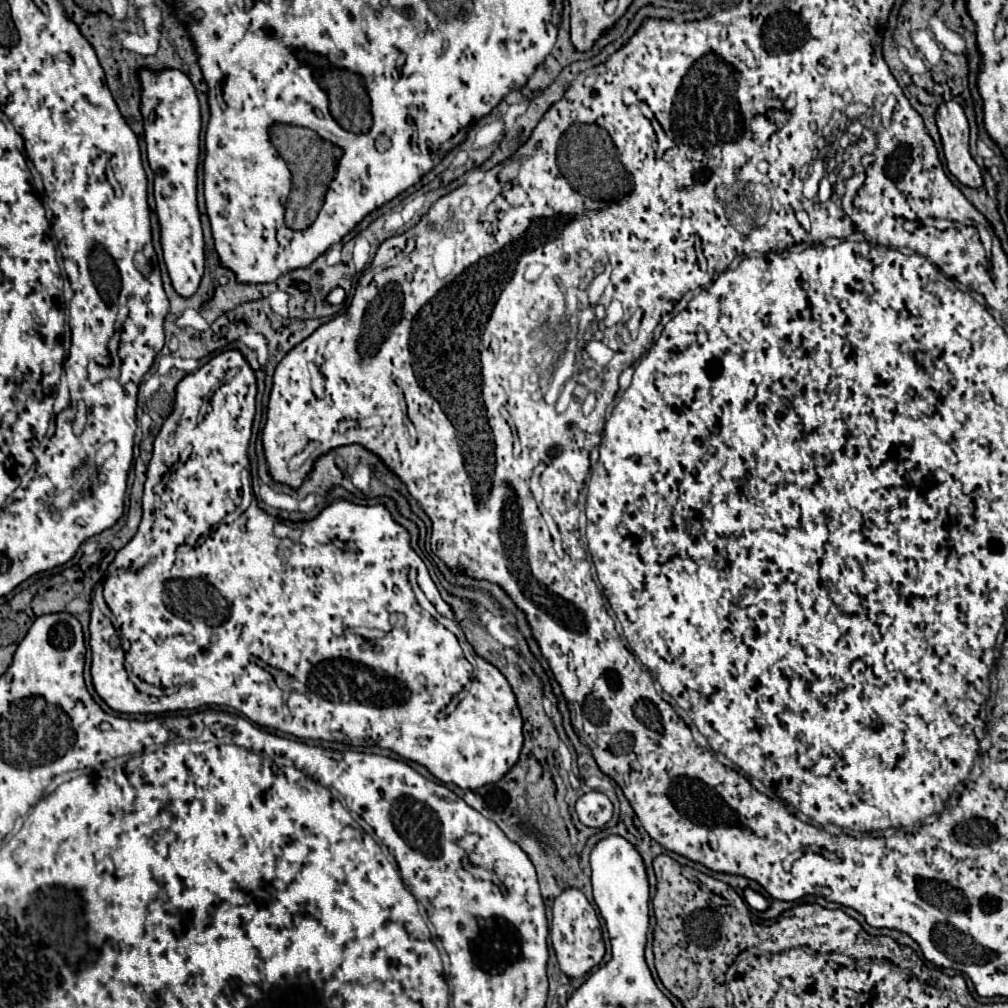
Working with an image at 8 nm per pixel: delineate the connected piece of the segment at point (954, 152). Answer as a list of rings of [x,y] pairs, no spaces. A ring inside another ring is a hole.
[[[945,102],[937,110],[937,126],[949,172],[969,188],[983,186],[983,170],[969,154],[969,124],[957,102]]]

